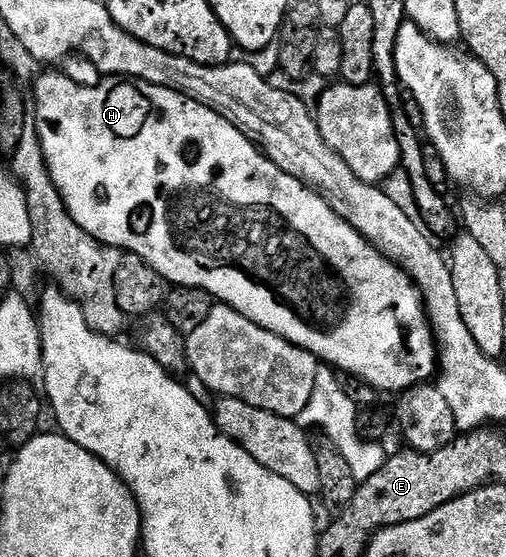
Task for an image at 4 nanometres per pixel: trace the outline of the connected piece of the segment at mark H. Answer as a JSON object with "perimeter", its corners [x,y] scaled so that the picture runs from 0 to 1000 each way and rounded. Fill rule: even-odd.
{"perimeter":[[[113,122],[91,126],[97,127],[91,133],[89,127],[75,131],[69,142],[73,235],[101,323],[125,352],[128,377],[144,390],[148,402],[156,402],[156,409],[229,449],[271,456],[342,513],[375,513],[409,522],[431,544],[470,557],[488,567],[488,575],[512,582],[512,589],[528,589],[528,596],[559,603],[575,618],[621,636],[644,659],[676,671],[694,671],[751,704],[798,704],[816,693],[846,688],[866,670],[868,630],[856,589],[848,583],[848,567],[840,562],[840,540],[832,537],[824,512],[773,467],[759,463],[719,424],[702,417],[686,395],[672,391],[625,341],[611,339],[583,316],[559,309],[494,255],[488,242],[441,215],[441,208],[328,154],[215,136],[206,142],[208,162],[182,162],[119,133]]]}

